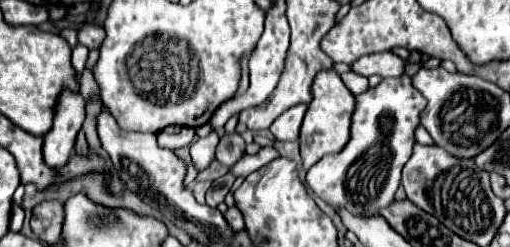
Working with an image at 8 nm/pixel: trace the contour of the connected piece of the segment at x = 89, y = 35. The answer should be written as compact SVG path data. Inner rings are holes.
M84 21L84 23L78 27L78 41L80 41L82 45L86 45L88 49L98 47L98 45L102 43L102 39L104 39L102 27L96 27L96 25L88 23L88 21Z

